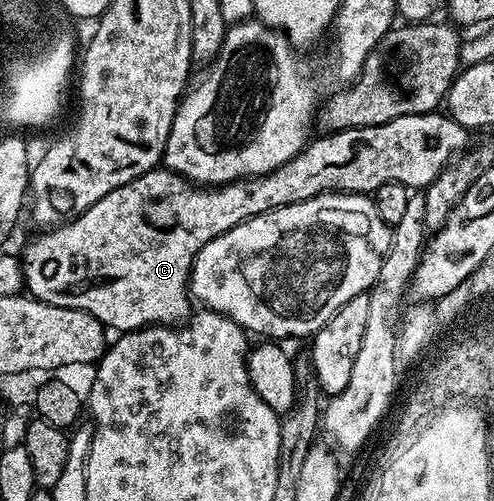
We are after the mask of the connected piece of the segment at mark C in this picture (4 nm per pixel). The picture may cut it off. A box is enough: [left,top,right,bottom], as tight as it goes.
[20,110,471,334]

